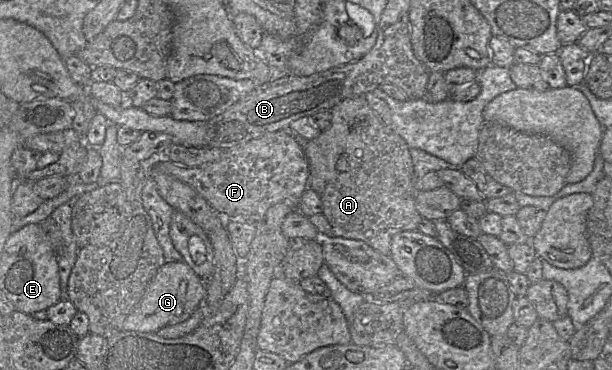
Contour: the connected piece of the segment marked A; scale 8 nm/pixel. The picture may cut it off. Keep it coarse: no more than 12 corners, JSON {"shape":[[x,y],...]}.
{"shape":[[363,96],[303,145],[333,236],[415,230],[410,148]]}

